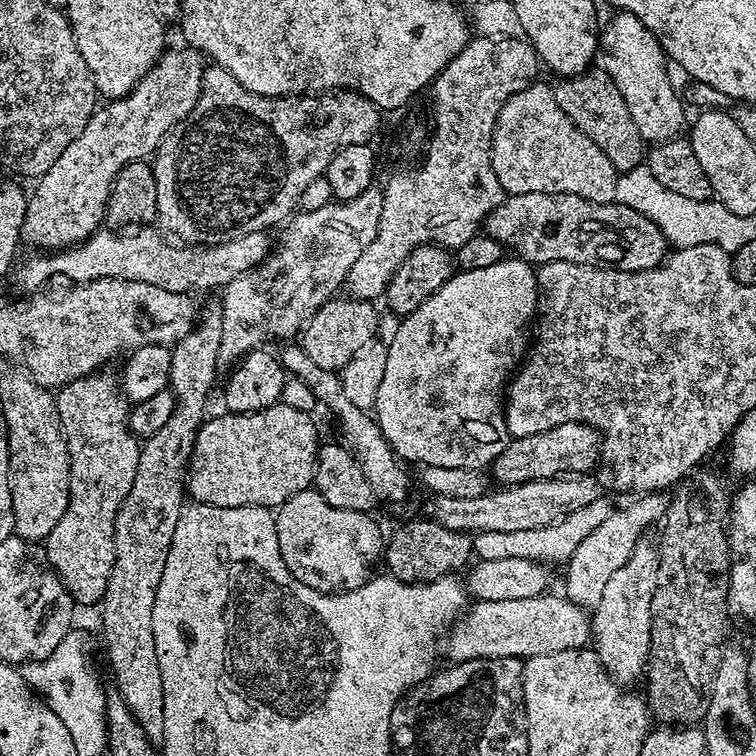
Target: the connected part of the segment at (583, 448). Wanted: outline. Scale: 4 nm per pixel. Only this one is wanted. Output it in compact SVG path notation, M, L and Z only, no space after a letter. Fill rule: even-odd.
M566 422L562 426L554 426L550 430L542 430L542 434L530 434L519 438L509 439L506 450L498 454L498 458L492 461L490 471L491 479L497 485L507 486L509 484L525 484L531 480L554 480L567 477L569 474L588 474L593 471L592 468L598 464L600 457L600 433L595 432L588 424L579 424L578 422Z

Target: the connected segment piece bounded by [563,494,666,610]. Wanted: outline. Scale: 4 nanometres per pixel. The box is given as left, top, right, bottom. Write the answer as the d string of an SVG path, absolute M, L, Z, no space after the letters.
M644 494L633 504L628 504L624 509L614 510L606 518L606 522L602 522L602 526L598 526L598 530L584 536L582 542L578 542L578 550L574 550L574 554L566 561L566 569L568 573L564 576L564 588L569 600L580 605L585 610L595 608L596 604L602 598L602 590L606 590L606 582L610 582L611 576L617 570L622 570L622 566L626 566L626 562L630 558L630 554L634 554L640 536L652 523L659 521L666 511L665 497L660 494Z

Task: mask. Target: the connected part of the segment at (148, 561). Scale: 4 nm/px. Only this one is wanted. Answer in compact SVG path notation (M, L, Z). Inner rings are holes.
M213 310L172 348L170 390L176 395L174 414L166 426L158 430L158 434L141 443L134 483L130 485L130 494L126 494L114 522L114 570L110 570L110 582L106 582L106 594L102 601L104 648L108 651L108 664L116 679L115 691L120 693L126 706L130 706L130 714L138 718L138 726L142 726L142 730L153 742L163 741L166 722L162 670L158 666L158 650L154 642L154 598L158 598L158 582L162 582L162 570L166 570L166 558L174 542L174 530L178 530L178 518L186 507L186 477L192 462L196 435L200 433L200 425L206 419L204 407L208 404L208 395L212 392L212 383L218 373L218 346L222 346L222 314L219 310Z

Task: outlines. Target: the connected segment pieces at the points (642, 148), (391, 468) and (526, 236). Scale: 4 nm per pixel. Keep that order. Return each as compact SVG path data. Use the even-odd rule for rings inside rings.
M596 66L587 72L581 72L579 76L569 76L559 81L560 85L552 88L554 98L558 106L610 158L610 162L616 167L617 173L629 172L641 167L646 160L646 141L644 133L638 130L634 118L630 118L630 106L628 100L622 98L622 90L614 86L614 78L603 67Z
M288 342L278 352L278 359L284 365L285 373L291 374L313 391L314 398L322 402L336 415L340 423L343 443L352 449L352 455L362 466L362 474L366 474L366 482L370 482L370 490L374 490L377 501L388 504L400 504L408 496L408 472L403 463L392 450L392 445L382 434L379 424L365 409L354 406L350 398L346 398L346 390L342 390L339 375L330 370L322 370L322 366L314 366L310 354L304 352L303 347L296 342Z
M518 194L501 199L500 205L484 219L483 231L490 238L503 244L505 249L512 248L517 257L528 261L533 266L550 262L570 262L586 264L589 268L613 268L623 272L641 272L657 268L670 251L667 238L646 218L646 214L638 214L638 210L630 210L630 206L618 203L599 204L586 198L578 198L578 194Z

